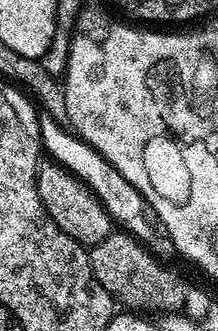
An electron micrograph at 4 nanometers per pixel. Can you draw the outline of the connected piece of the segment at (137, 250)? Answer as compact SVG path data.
M111 231L108 239L89 250L96 279L110 292L119 306L130 311L151 309L154 315L165 315L183 308L186 289L152 254L147 246L126 231Z

